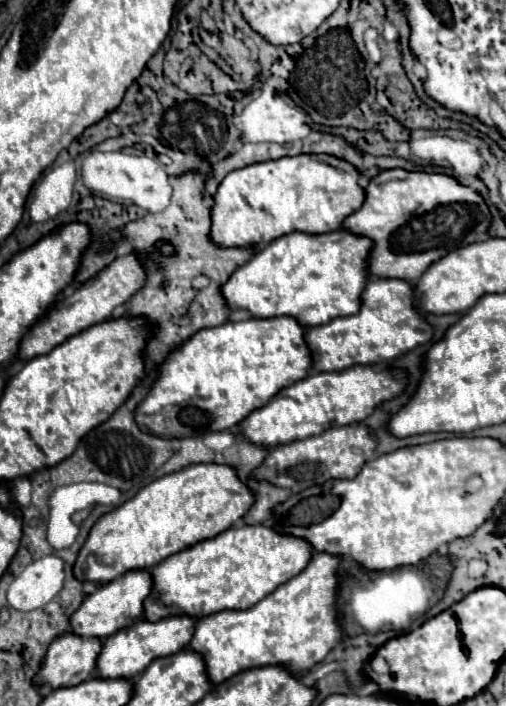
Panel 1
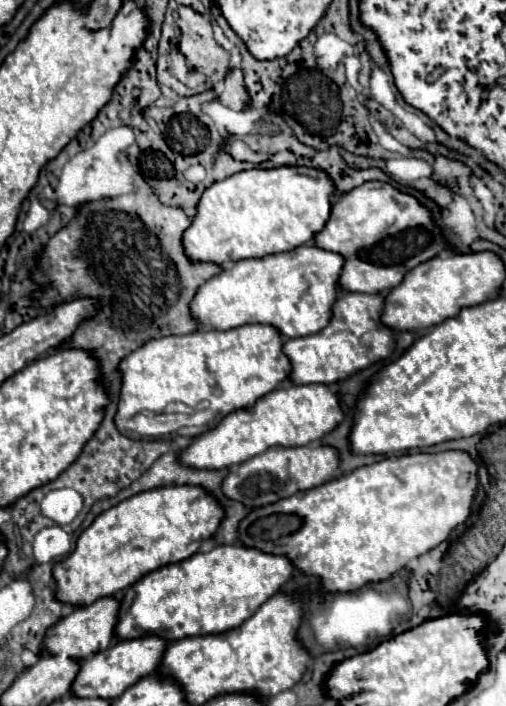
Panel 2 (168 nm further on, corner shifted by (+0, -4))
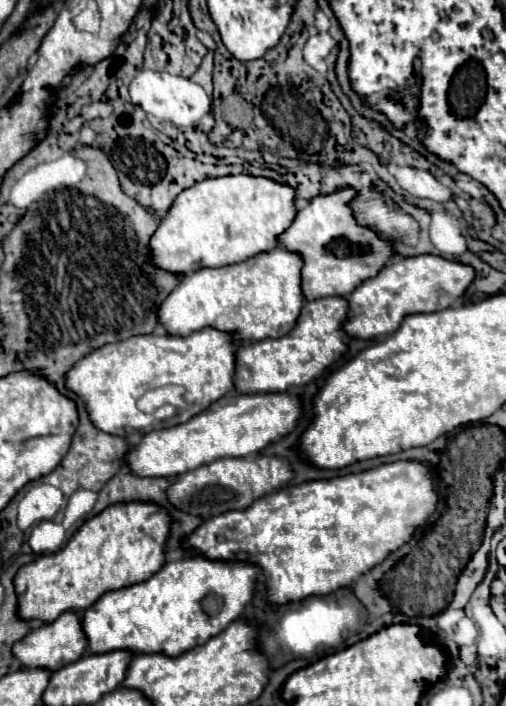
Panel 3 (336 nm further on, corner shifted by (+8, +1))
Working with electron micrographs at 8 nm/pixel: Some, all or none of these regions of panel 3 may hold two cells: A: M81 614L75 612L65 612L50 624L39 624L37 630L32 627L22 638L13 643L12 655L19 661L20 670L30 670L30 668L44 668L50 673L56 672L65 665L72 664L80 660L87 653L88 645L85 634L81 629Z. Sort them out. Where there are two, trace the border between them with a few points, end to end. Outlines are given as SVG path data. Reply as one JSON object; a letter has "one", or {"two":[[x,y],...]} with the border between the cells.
{"A":"one"}

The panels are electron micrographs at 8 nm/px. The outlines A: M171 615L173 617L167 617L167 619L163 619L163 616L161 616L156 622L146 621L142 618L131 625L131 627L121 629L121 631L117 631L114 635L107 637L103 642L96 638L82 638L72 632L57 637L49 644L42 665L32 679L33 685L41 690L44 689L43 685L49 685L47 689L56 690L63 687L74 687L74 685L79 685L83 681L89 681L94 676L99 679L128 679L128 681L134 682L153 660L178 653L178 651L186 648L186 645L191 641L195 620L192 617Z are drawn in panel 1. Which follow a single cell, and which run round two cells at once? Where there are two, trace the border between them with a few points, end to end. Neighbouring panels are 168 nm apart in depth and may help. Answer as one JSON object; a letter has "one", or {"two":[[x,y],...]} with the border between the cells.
{"A":{"two":[[102,642],[94,662],[96,675]]}}

